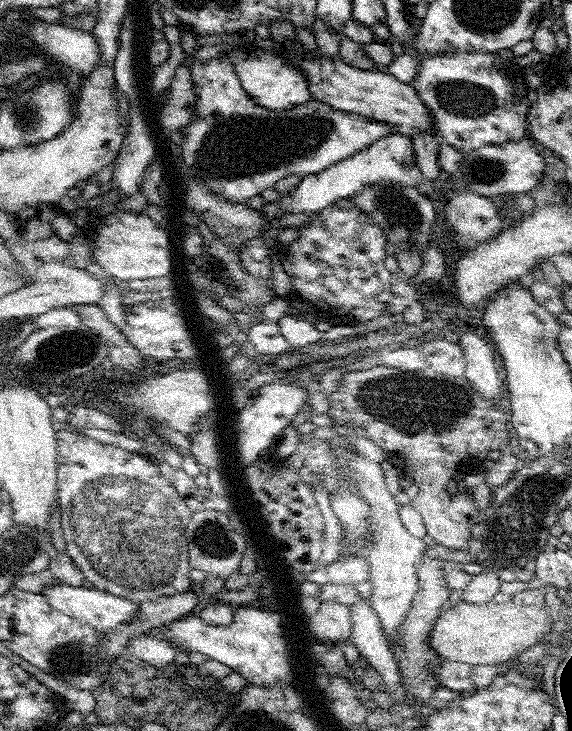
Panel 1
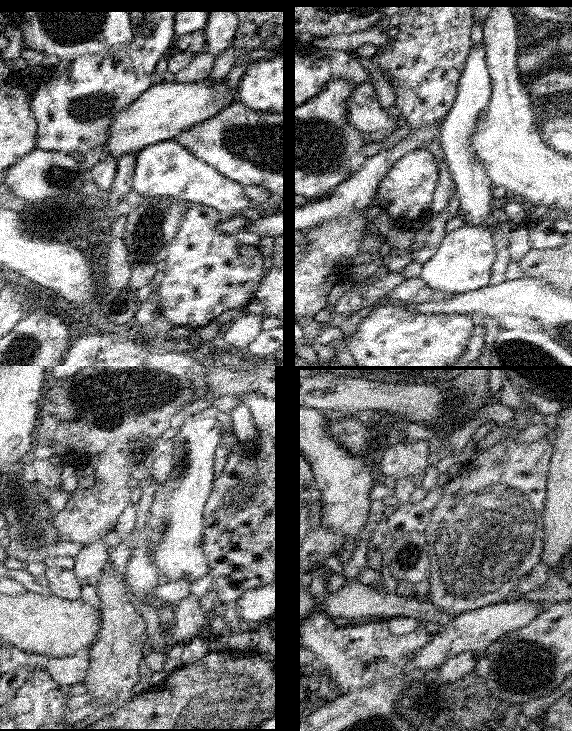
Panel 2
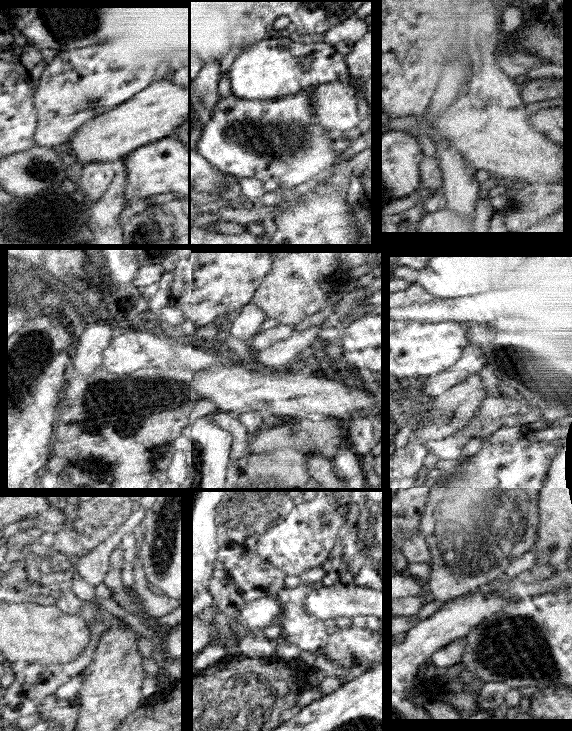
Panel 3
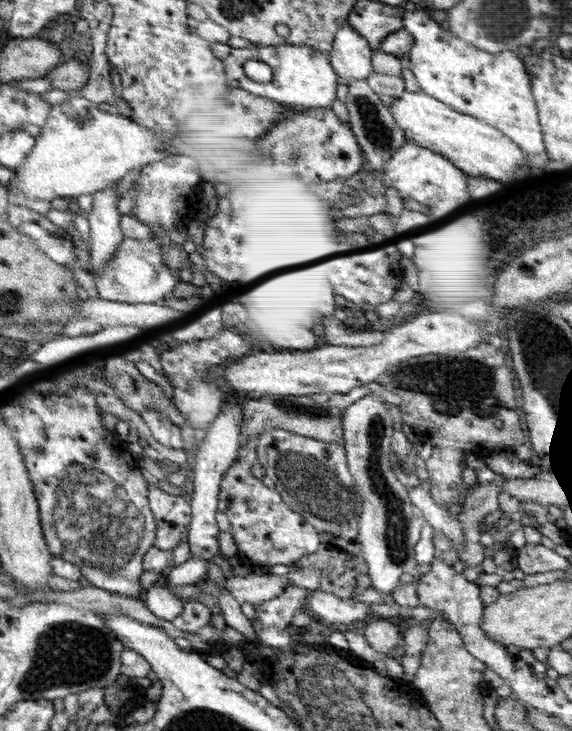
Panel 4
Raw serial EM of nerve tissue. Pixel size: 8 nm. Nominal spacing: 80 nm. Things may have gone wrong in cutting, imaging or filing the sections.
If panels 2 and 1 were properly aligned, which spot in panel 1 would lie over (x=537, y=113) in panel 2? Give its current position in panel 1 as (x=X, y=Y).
(x=67, y=100)

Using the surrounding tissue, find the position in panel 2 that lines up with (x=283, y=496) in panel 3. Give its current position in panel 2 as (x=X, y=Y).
(x=269, y=489)

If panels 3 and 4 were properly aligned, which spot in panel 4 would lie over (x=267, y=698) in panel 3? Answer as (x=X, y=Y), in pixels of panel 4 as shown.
(x=304, y=690)

